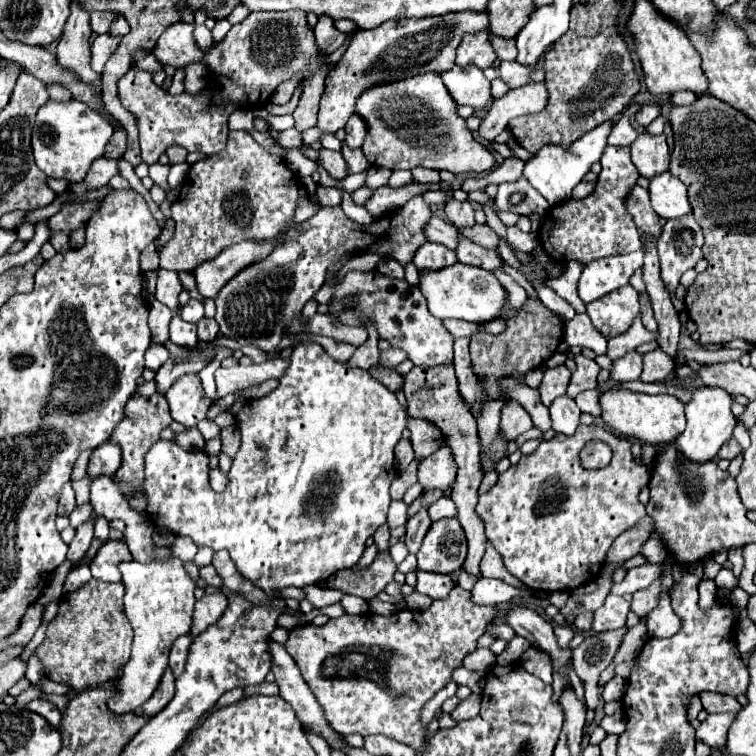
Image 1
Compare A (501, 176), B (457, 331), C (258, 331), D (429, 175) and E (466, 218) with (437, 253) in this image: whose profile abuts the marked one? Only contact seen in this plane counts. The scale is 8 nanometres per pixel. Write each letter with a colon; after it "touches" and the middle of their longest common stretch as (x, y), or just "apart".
A: apart
B: apart
C: touches (416, 249)
D: apart
E: apart

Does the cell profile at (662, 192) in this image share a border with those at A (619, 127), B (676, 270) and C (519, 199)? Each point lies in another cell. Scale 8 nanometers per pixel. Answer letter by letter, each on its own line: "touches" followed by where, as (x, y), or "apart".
A: apart
B: touches (679, 217)
C: apart

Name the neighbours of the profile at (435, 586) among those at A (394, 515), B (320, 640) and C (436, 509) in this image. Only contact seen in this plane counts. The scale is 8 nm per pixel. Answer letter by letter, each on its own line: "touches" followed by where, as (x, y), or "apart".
A: apart
B: touches (447, 594)
C: apart

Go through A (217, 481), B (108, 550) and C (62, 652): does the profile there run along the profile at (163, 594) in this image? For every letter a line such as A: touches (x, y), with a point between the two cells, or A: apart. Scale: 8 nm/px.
A: apart
B: touches (119, 570)
C: touches (131, 629)

